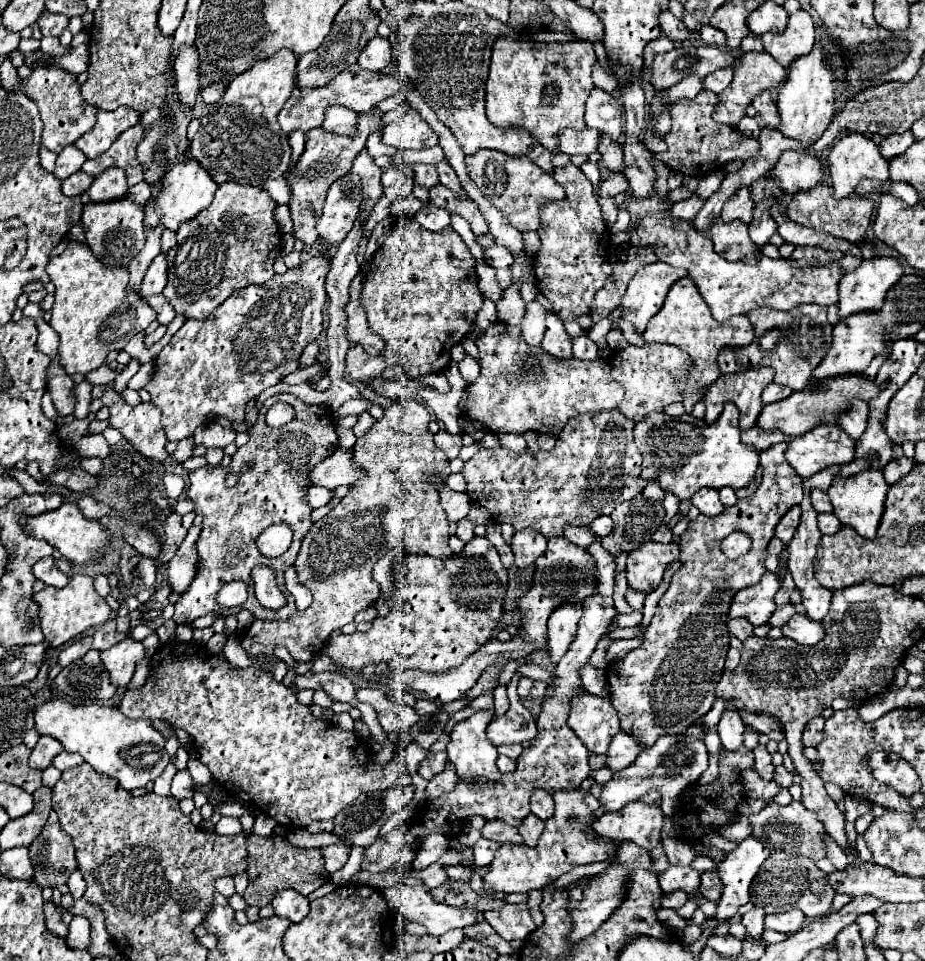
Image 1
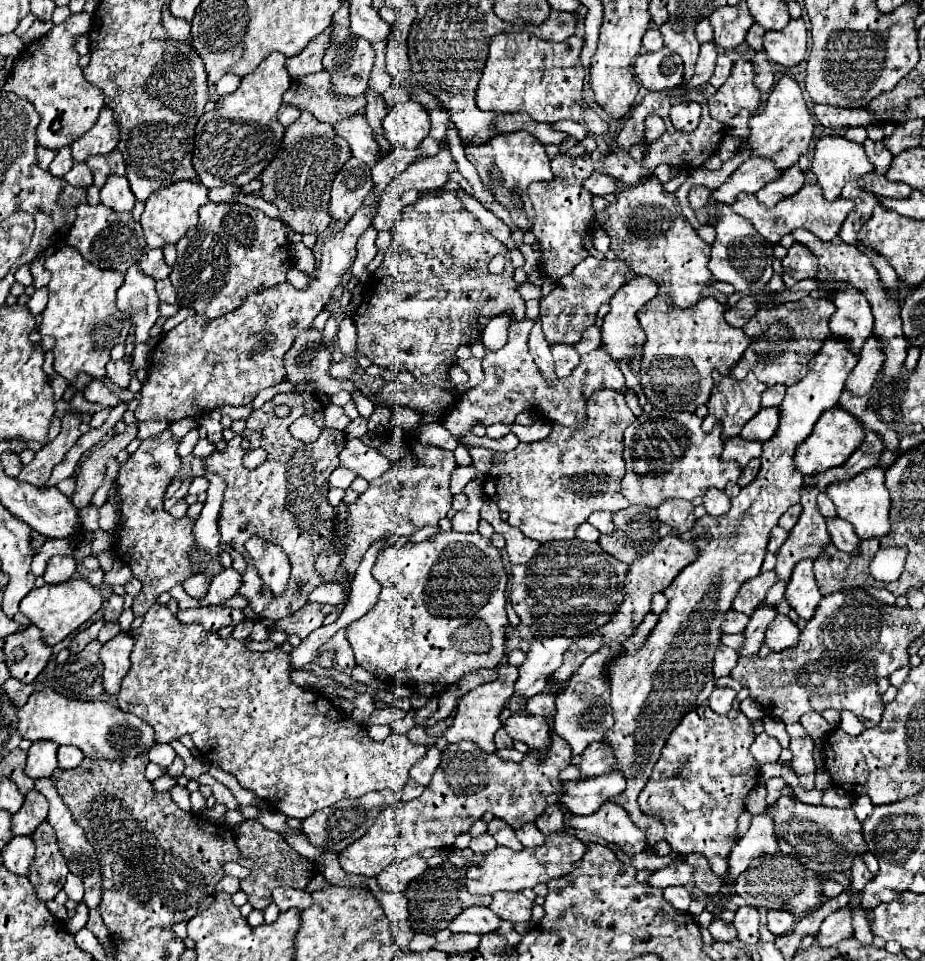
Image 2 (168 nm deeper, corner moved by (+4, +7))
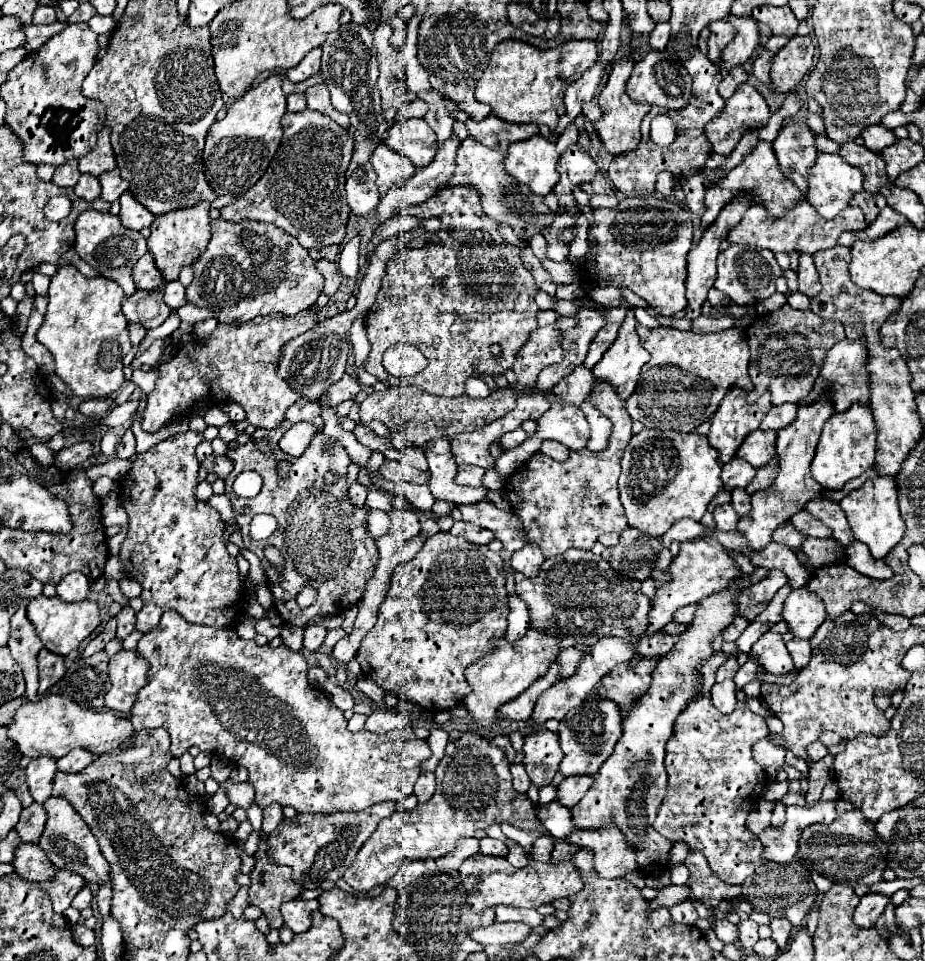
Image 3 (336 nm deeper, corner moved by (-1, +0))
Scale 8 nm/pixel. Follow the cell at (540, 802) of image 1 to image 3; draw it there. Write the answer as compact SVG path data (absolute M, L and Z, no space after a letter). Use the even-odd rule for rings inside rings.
M555 839L555 849L553 849L553 859L551 859L551 861L571 859L575 851L577 851L577 849L573 849L569 843L565 843L565 839Z

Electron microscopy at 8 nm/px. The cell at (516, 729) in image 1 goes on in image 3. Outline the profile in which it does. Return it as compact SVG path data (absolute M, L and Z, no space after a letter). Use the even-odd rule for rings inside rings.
M533 727L525 735L523 753L525 753L523 763L531 777L531 783L537 787L549 785L563 759L563 751L559 747L557 733L547 731L543 727Z

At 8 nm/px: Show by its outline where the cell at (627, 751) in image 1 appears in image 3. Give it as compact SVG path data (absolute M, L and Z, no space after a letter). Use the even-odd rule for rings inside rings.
M575 775L575 777L565 777L563 783L557 787L557 799L565 805L565 807L573 807L575 803L581 801L581 797L589 791L593 783L593 777L589 775Z

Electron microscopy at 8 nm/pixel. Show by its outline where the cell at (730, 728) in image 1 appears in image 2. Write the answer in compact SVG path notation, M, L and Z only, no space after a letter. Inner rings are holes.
M716 686L716 688L712 690L710 698L708 698L708 704L710 704L710 708L712 708L714 712L726 714L726 712L730 712L734 698L736 698L736 692L734 692L732 688L720 688L720 686Z

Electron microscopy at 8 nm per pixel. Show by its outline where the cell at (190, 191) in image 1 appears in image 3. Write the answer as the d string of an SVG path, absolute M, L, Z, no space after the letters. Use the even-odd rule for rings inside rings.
M209 201L197 203L195 207L179 209L179 211L169 211L167 215L155 217L151 223L151 237L147 239L149 253L155 259L155 265L161 269L165 281L175 281L179 275L179 269L183 265L191 265L207 247L211 239L211 229L209 229Z

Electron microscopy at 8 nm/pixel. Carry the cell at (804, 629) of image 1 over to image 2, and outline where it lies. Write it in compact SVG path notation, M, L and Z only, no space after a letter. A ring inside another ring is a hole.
M778 614L770 626L766 628L766 638L764 642L768 644L768 648L772 652L782 652L786 648L794 648L798 644L798 636L800 630L796 624L792 624L792 620L784 614Z

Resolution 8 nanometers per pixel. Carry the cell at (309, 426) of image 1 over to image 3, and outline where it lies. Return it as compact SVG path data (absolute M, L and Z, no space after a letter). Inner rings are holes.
M297 399L297 403L293 403L287 409L285 421L277 429L255 429L251 439L267 437L269 441L277 445L283 433L299 421L313 421L317 427L317 433L301 457L291 457L275 449L275 455L279 459L289 459L293 465L287 479L277 477L275 467L271 467L271 457L265 457L263 453L259 453L253 441L247 441L245 445L239 445L239 447L229 447L225 453L235 465L229 477L225 479L225 493L229 493L233 511L237 513L235 521L241 529L243 545L251 549L253 553L257 553L257 557L261 559L263 571L267 577L267 587L273 593L273 609L277 611L277 615L281 617L285 625L293 625L293 627L303 627L315 615L337 615L349 609L351 605L355 605L361 599L365 591L365 583L371 579L373 569L377 565L377 547L365 527L367 525L365 517L369 509L355 509L347 497L345 473L347 473L347 465L351 463L351 457L345 451L345 447L341 447L339 443L323 435L321 405L317 401ZM243 471L257 471L263 477L263 487L259 495L253 499L237 497L233 491L233 481ZM327 473L335 473L337 483L325 483ZM243 507L249 507L249 515L241 517L239 511ZM257 513L271 513L277 519L277 531L265 541L253 545L255 547L253 549L251 537L249 537L249 521ZM265 545L275 545L283 553L285 557L283 573L273 571L273 567L265 561L263 551L261 551ZM301 585L313 585L319 591L317 601L307 609L301 609L295 603L295 597Z

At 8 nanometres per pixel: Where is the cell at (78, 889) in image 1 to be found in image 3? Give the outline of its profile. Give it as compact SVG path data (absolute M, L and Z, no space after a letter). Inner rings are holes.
M83 885L83 887L79 889L79 893L75 895L75 899L73 899L73 903L71 903L71 905L73 905L75 909L79 909L79 911L81 911L81 909L85 909L85 907L89 907L89 905L91 905L91 899L93 899L91 889L89 889L87 885Z

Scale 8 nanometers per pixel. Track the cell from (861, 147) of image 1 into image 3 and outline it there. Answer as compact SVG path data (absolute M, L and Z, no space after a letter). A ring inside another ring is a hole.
M819 153L809 175L807 201L823 219L833 219L849 205L853 193L863 191L863 181L863 171L851 167L839 153Z

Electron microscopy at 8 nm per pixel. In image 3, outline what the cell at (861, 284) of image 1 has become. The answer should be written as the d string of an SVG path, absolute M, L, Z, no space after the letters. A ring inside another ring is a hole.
M843 339L839 343L835 343L827 357L825 357L825 363L821 367L821 373L809 393L807 399L801 401L801 405L807 405L811 401L815 401L825 389L831 391L831 399L833 399L833 405L835 405L835 411L847 411L853 403L863 403L867 405L869 403L869 397L871 397L871 389L869 389L869 375L867 375L867 343L863 343L863 339Z

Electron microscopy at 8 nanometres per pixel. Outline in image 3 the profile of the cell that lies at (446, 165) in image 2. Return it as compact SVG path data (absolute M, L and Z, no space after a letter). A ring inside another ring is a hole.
M467 137L465 141L461 141L457 151L455 173L445 185L449 187L449 185L467 183L467 187L475 187L475 191L479 191L481 207L491 219L511 225L515 235L519 235L521 239L529 239L535 233L541 233L541 229L549 225L547 215L551 211L549 207L543 205L541 195L533 195L533 191L527 185L521 185L507 175L507 171L503 169L503 159L505 159L505 153L487 149L485 145L479 145L475 139Z

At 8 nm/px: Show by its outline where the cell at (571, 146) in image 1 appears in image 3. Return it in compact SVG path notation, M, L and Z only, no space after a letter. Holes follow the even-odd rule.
M489 115L487 119L475 123L475 121L465 121L465 127L469 131L469 137L477 139L479 143L483 143L489 149L499 149L503 151L503 147L507 147L509 143L515 141L523 141L529 139L531 135L539 133L535 125L523 125L519 127L519 123L503 123L503 119L499 119L497 115Z

